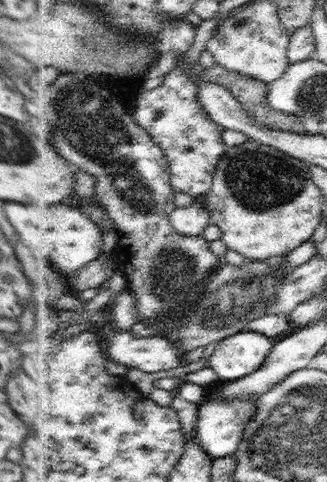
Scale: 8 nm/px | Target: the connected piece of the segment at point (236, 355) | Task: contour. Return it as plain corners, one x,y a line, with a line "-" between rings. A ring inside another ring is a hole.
247,329
219,342
208,365
217,371
222,380
241,380
264,368
278,341

